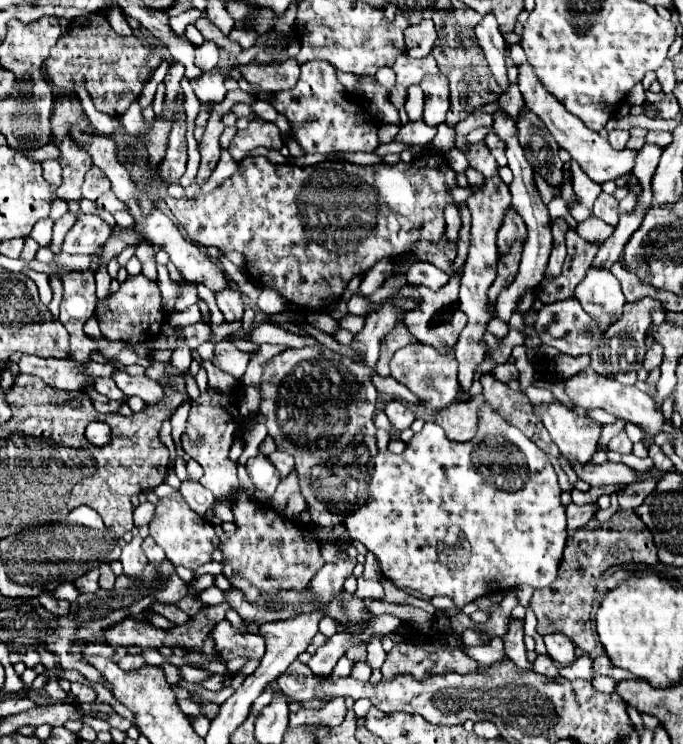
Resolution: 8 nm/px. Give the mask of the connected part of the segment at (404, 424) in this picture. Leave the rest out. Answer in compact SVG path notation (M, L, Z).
M392 400L392 402L386 404L386 416L390 418L392 426L394 426L398 432L402 432L404 428L408 428L408 426L414 422L412 410L410 410L406 404L398 402L398 400Z

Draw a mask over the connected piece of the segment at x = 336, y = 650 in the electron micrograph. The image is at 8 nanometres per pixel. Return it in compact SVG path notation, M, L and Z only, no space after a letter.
M338 632L334 634L322 648L316 650L316 654L310 658L308 662L308 668L312 670L312 674L324 678L332 672L334 664L338 662L338 658L344 654L346 648L352 646L352 642L360 642L362 640L356 636L356 634L348 634L348 632Z

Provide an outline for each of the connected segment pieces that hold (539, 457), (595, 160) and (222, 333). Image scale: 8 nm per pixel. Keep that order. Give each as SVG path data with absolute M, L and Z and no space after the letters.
M486 402L482 404L482 422L480 422L478 434L472 440L468 442L448 440L441 426L435 422L426 422L422 432L412 436L412 440L406 444L406 450L400 456L392 452L378 452L374 458L374 464L376 466L370 480L368 498L358 510L348 514L344 524L348 528L350 538L362 542L378 558L384 578L392 580L398 588L412 588L412 590L422 592L424 596L448 596L456 602L458 608L462 608L464 604L490 592L496 594L496 592L504 592L518 586L546 588L554 582L558 564L562 560L562 550L566 544L566 514L564 514L564 506L560 504L560 488L558 488L554 466L550 464L548 456L532 440L528 440L518 428L510 426L504 418L500 418Z
M528 64L518 66L518 86L520 86L520 92L524 96L526 106L534 114L538 114L538 118L546 124L546 128L550 130L550 134L554 136L558 146L564 148L594 182L604 184L608 180L616 180L616 178L632 172L636 152L614 150L606 138L602 138L598 132L586 128L580 118L576 118L574 114L564 110L564 104L558 98L552 98L552 94L548 94L548 90L544 90L544 84L540 82L540 78L536 78L536 74L532 74L532 66L528 66Z
M239 321L228 323L224 322L223 324L213 326L211 325L211 328L213 329L213 341L219 342L224 337L232 334L239 333L241 331L242 323Z

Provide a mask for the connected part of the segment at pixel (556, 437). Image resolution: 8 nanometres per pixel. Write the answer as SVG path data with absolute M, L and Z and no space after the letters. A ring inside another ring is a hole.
M560 402L534 406L542 424L552 436L552 442L560 448L560 454L570 462L590 462L598 448L600 424L588 416L580 418Z

